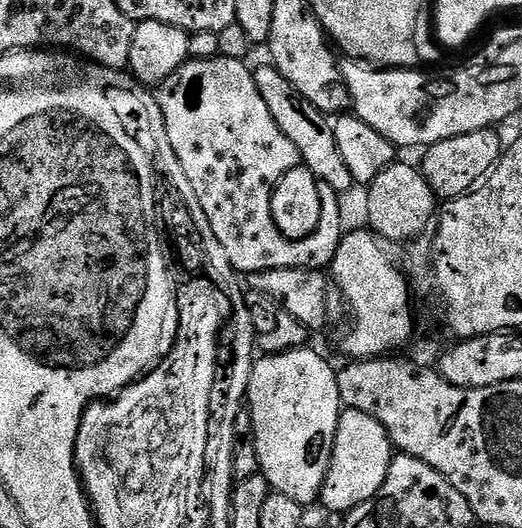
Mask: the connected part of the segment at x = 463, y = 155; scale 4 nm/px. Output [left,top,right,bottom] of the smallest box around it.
[423,129,502,200]

